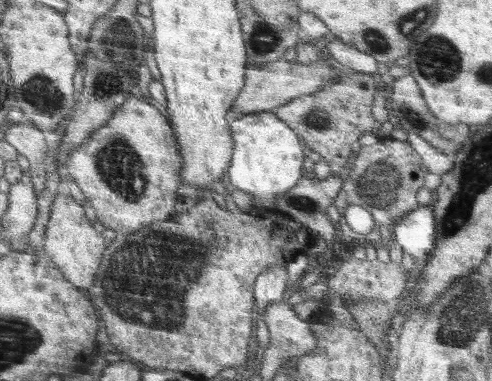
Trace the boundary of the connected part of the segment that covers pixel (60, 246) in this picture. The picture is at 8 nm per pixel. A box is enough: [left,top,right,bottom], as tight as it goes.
[44,194,106,289]

